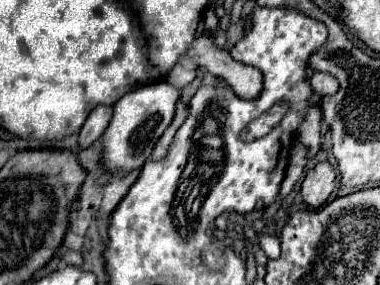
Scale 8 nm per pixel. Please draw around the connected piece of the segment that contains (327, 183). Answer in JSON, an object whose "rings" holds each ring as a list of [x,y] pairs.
{"rings":[[[328,161],[318,163],[314,169],[306,173],[306,179],[302,183],[302,199],[310,207],[320,207],[328,201],[328,197],[334,191],[336,183],[336,173]]]}

